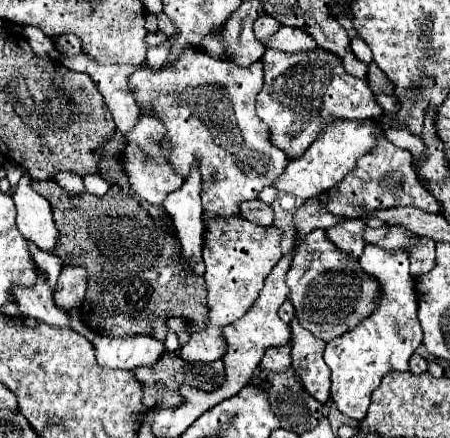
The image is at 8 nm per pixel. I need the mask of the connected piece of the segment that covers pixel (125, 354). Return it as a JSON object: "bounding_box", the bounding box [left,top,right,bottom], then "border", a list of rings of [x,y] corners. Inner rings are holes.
{"bounding_box":[69,308,169,370],"border":[[[73,308],[73,312],[69,312],[69,316],[71,316],[71,328],[93,342],[95,352],[97,352],[97,362],[105,368],[135,370],[137,366],[155,364],[161,356],[165,356],[165,352],[169,352],[165,342],[157,340],[153,336],[133,334],[133,336],[109,338],[103,334],[91,332],[81,322],[77,308]]]}

